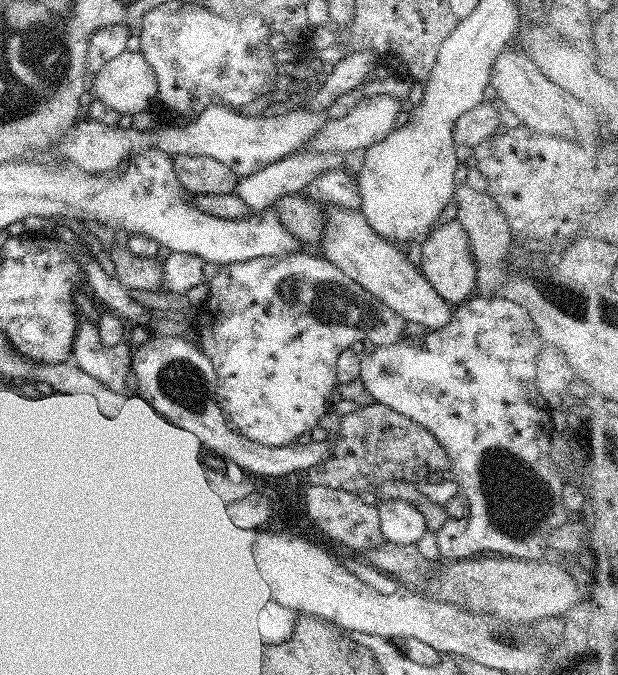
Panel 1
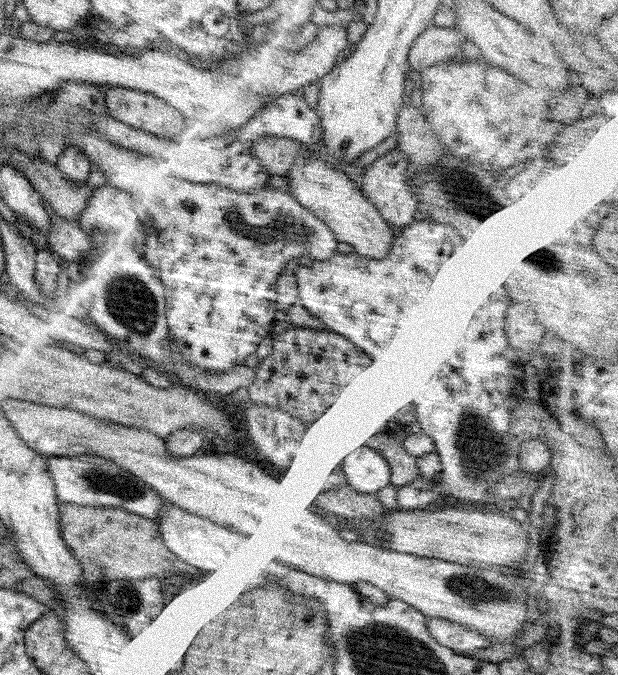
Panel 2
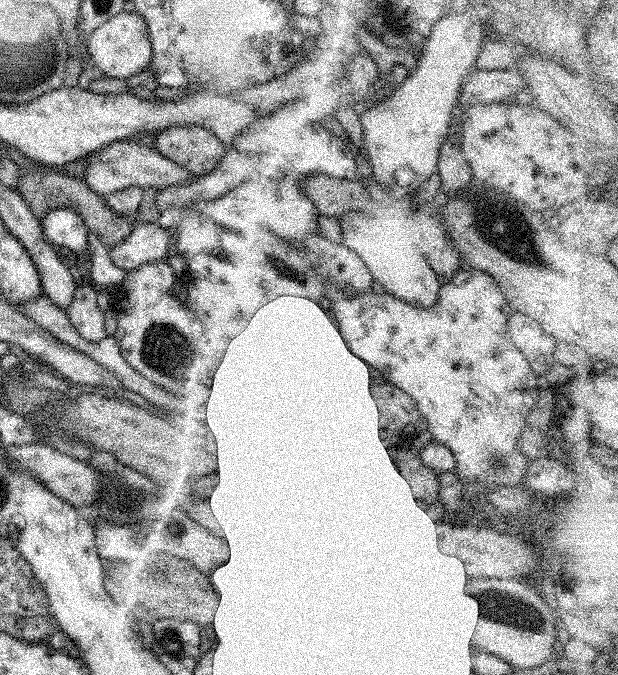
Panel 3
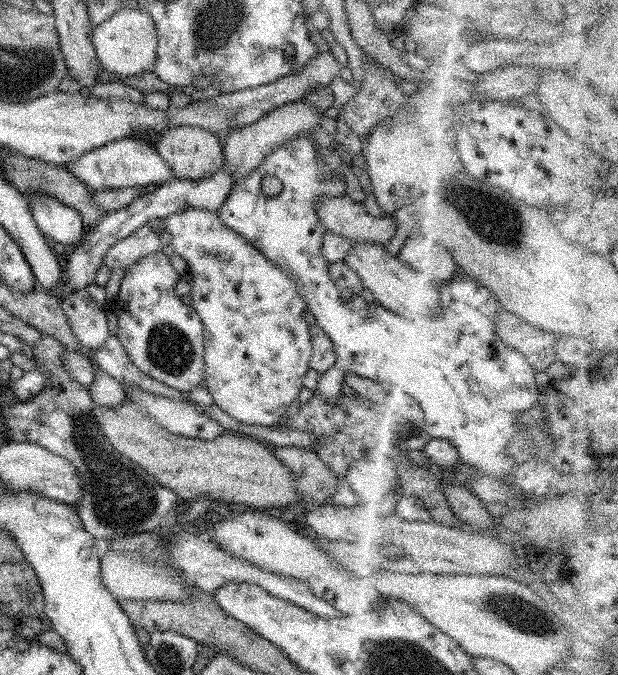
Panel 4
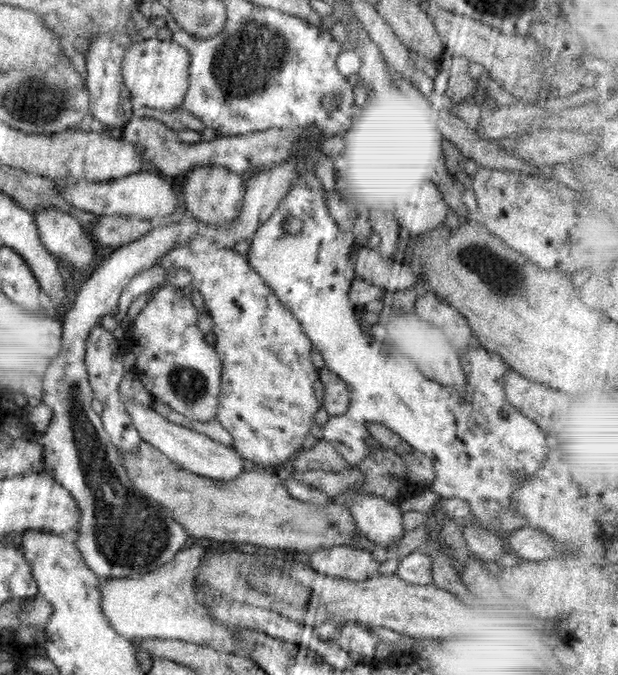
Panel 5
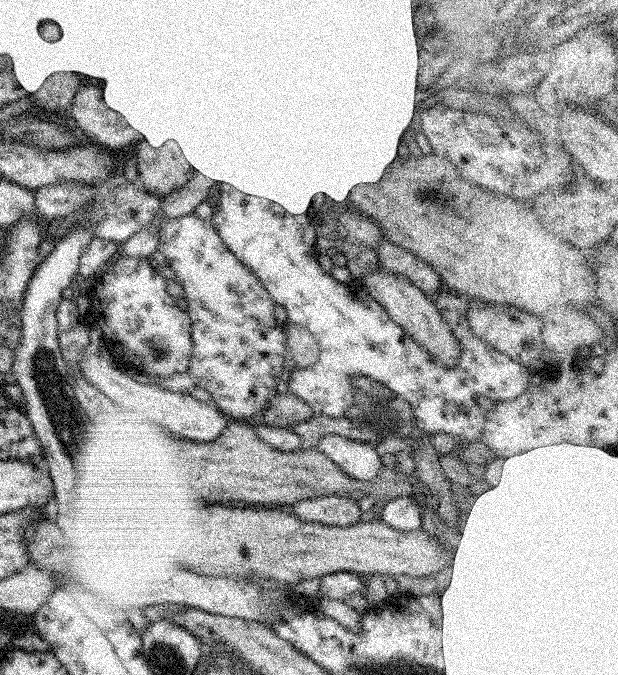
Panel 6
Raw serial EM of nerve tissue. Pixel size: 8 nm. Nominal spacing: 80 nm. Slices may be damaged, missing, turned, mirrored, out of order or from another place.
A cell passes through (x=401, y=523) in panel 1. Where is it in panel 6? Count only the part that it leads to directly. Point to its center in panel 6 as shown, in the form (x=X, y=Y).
(x=356, y=460)

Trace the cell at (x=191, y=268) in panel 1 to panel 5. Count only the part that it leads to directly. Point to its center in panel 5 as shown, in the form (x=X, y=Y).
(x=140, y=285)

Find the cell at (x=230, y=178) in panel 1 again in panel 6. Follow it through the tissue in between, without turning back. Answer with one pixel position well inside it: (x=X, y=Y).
(x=164, y=160)

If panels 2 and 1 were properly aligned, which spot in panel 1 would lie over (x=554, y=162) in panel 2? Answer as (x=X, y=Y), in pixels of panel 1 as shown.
(x=607, y=233)

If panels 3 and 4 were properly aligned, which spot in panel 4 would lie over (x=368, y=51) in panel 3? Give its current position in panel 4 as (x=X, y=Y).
(x=365, y=65)

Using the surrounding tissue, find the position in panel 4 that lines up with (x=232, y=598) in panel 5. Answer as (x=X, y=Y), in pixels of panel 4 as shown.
(x=225, y=559)

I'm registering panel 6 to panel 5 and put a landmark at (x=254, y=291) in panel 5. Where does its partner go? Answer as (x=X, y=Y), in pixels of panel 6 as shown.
(x=215, y=250)

